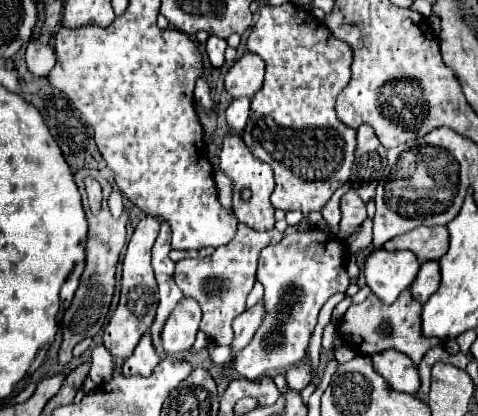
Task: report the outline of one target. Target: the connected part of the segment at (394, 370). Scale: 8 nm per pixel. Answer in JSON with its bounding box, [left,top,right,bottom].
[372,350,420,394]

